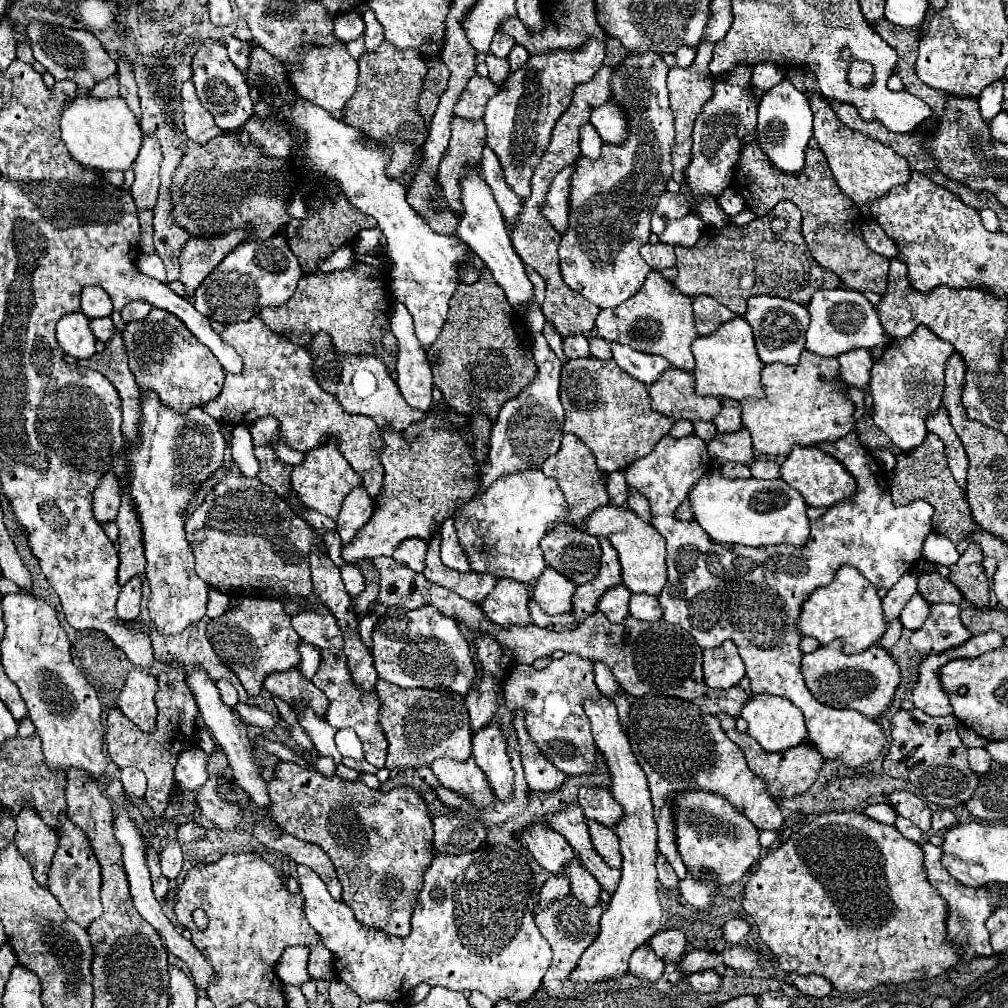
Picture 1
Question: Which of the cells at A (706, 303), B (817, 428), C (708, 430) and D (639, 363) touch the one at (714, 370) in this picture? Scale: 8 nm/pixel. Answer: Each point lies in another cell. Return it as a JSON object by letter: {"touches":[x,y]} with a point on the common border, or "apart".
{"A":{"touches":[718,328]},"B":{"touches":[762,385]},"C":"apart","D":"apart"}

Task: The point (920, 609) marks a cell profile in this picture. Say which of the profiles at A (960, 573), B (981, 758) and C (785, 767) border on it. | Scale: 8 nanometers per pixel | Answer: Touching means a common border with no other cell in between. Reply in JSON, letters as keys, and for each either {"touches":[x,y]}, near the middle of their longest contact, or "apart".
{"A":"apart","B":"apart","C":"apart"}

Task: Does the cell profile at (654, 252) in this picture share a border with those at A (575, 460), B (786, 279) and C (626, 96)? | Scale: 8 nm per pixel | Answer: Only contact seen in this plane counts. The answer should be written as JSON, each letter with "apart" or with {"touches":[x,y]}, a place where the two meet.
{"A":"apart","B":{"touches":[675,256]},"C":{"touches":[644,259]}}

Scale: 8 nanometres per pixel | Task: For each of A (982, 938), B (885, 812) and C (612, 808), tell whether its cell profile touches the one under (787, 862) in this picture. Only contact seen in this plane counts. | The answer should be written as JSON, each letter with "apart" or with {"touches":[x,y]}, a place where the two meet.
{"A":{"touches":[942,899]},"B":{"touches":[876,819]},"C":"apart"}

